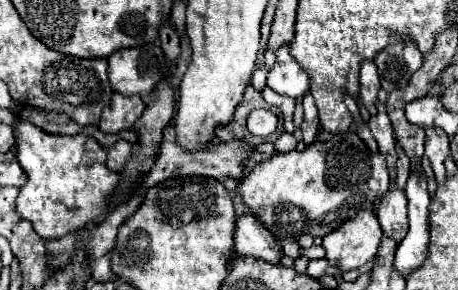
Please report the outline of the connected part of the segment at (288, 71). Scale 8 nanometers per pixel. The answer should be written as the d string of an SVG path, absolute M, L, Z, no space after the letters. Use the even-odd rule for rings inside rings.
M289 44L277 50L277 62L267 76L267 84L275 92L285 94L295 100L303 98L309 92L311 76L295 62L295 58L289 52Z

